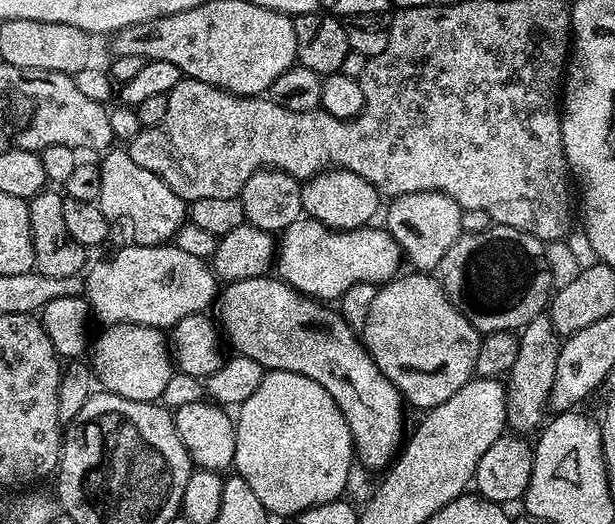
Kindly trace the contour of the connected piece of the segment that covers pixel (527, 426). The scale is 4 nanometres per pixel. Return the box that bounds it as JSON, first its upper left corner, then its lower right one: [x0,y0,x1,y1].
[506,315,560,434]

